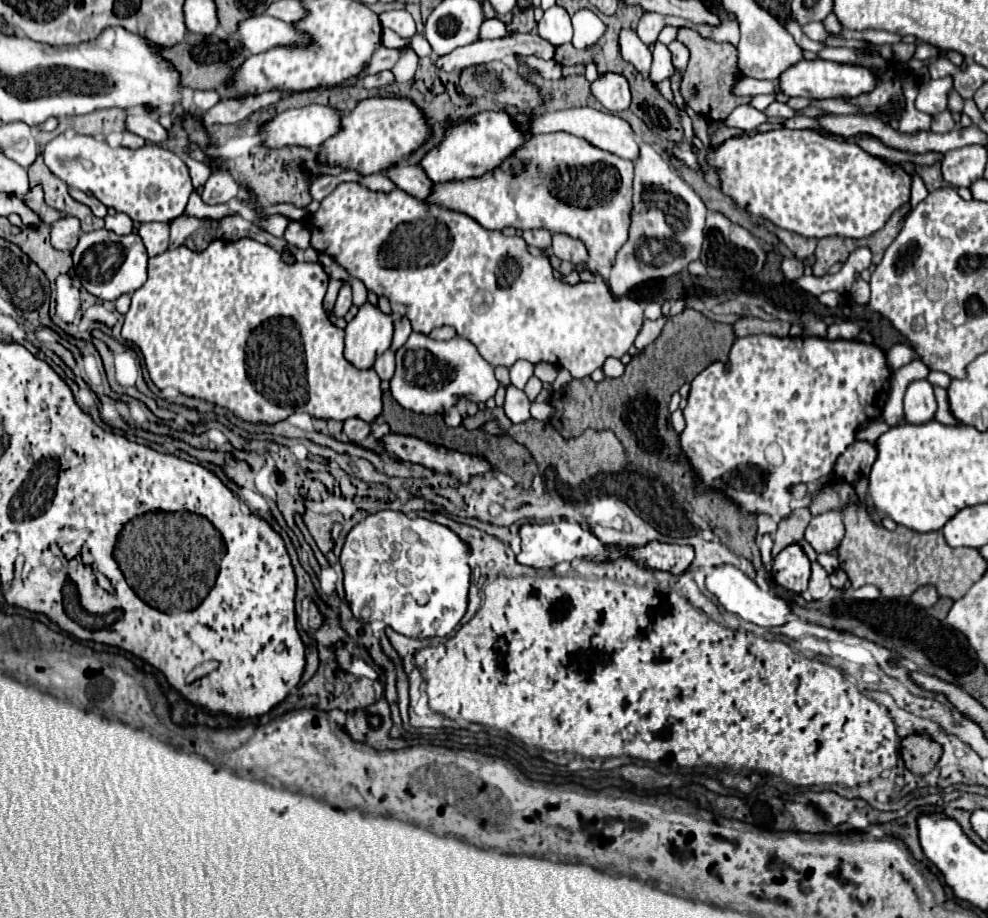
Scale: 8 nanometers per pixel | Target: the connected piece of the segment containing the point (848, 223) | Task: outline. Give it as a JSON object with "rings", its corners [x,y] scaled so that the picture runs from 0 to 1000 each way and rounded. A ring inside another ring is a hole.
{"rings":[[[781,141],[781,143],[765,143],[763,147],[757,147],[755,143],[747,149],[739,149],[735,151],[733,156],[725,158],[725,160],[717,160],[715,164],[715,175],[719,180],[721,186],[725,186],[727,195],[729,195],[729,208],[733,212],[737,212],[741,219],[745,219],[751,228],[755,228],[759,234],[763,236],[771,236],[775,241],[779,241],[781,245],[789,247],[789,249],[796,249],[796,252],[802,252],[802,254],[808,254],[808,256],[814,256],[814,258],[826,258],[826,260],[832,260],[832,258],[860,258],[860,260],[872,260],[872,258],[879,258],[883,254],[887,254],[889,249],[893,249],[897,245],[897,241],[901,239],[901,234],[911,228],[913,223],[917,223],[921,219],[921,204],[923,204],[923,191],[909,178],[901,180],[897,178],[895,173],[887,171],[887,169],[881,169],[877,167],[874,162],[870,162],[866,156],[850,156],[850,154],[844,154],[844,151],[838,151],[826,143],[818,143],[818,141]]]}

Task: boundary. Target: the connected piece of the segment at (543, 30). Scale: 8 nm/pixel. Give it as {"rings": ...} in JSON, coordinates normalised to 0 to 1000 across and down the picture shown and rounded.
{"rings":[[[559,5],[557,10],[551,12],[549,23],[545,25],[545,38],[559,49],[571,49],[579,45],[579,25],[577,16],[573,14],[571,8]]]}

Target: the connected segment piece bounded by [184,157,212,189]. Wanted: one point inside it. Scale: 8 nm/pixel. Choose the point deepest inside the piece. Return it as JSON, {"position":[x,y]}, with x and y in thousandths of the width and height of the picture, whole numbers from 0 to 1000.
{"position":[202,187]}

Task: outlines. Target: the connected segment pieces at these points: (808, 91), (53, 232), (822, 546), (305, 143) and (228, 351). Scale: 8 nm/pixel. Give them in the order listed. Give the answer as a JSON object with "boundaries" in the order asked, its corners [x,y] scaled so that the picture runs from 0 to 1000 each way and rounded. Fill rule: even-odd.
{"boundaries":[[[[824,64],[824,66],[810,66],[806,69],[806,73],[798,73],[798,77],[794,77],[794,82],[789,82],[787,86],[789,99],[798,106],[818,106],[818,108],[850,108],[850,106],[866,106],[870,101],[877,101],[881,97],[885,97],[887,86],[881,77],[877,77],[874,73],[864,73],[864,71],[852,71],[852,69],[842,69],[842,66],[832,66],[832,64]]],[[[63,236],[51,247],[51,258],[53,267],[61,273],[73,273],[79,265],[79,252],[81,252],[81,241],[77,236]]],[[[838,557],[822,563],[814,583],[814,587],[822,594],[826,602],[846,600],[852,585],[854,585],[854,570],[850,557]]],[[[312,114],[312,117],[304,117],[304,119],[291,119],[285,123],[279,123],[273,132],[265,134],[261,138],[261,143],[265,145],[265,158],[267,160],[275,160],[275,162],[283,162],[289,158],[302,158],[302,160],[322,160],[326,154],[330,154],[332,149],[336,149],[338,145],[342,145],[344,141],[344,123],[340,123],[334,117],[328,114]]],[[[219,260],[204,276],[180,269],[150,282],[150,304],[134,319],[123,369],[144,385],[150,408],[160,424],[178,422],[184,430],[227,443],[245,459],[277,463],[306,448],[320,456],[350,459],[362,454],[377,461],[387,450],[385,411],[379,402],[364,404],[348,391],[348,358],[340,356],[326,337],[330,313],[332,300],[326,289],[308,284],[291,289],[281,273],[257,260],[241,260],[237,265]],[[273,347],[281,352],[277,358],[267,361],[263,398],[261,404],[255,406],[249,395],[251,367]]]]}

